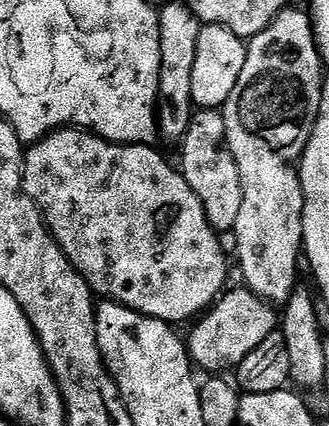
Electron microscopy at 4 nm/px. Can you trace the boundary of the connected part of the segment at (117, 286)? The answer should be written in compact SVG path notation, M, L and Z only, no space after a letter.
M64 128L61 130L55 130L51 134L46 134L39 142L32 142L26 147L25 157L23 159L23 190L30 196L31 199L39 205L39 211L43 213L43 220L47 223L47 229L51 231L51 235L54 236L55 242L65 252L65 256L69 261L77 268L77 272L82 276L85 281L91 285L92 291L96 295L102 296L104 299L112 302L120 302L123 306L133 308L137 313L144 314L150 318L156 318L162 322L170 322L172 324L180 324L179 322L190 323L192 320L198 319L200 315L204 313L224 293L227 282L227 254L223 251L223 246L219 243L220 235L207 223L207 217L205 216L205 208L201 204L201 200L193 192L193 188L189 188L189 184L184 180L182 173L178 169L175 170L158 154L158 149L155 146L125 146L121 142L108 142L105 138L99 138L96 134L90 133L78 128Z

